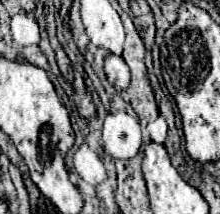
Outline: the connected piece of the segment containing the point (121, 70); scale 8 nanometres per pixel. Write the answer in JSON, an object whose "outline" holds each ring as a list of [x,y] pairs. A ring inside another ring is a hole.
{"outline":[[[107,55],[105,59],[105,75],[109,79],[109,83],[123,91],[127,85],[129,85],[129,67],[127,63],[123,61],[123,57],[117,57],[117,55]]]}

